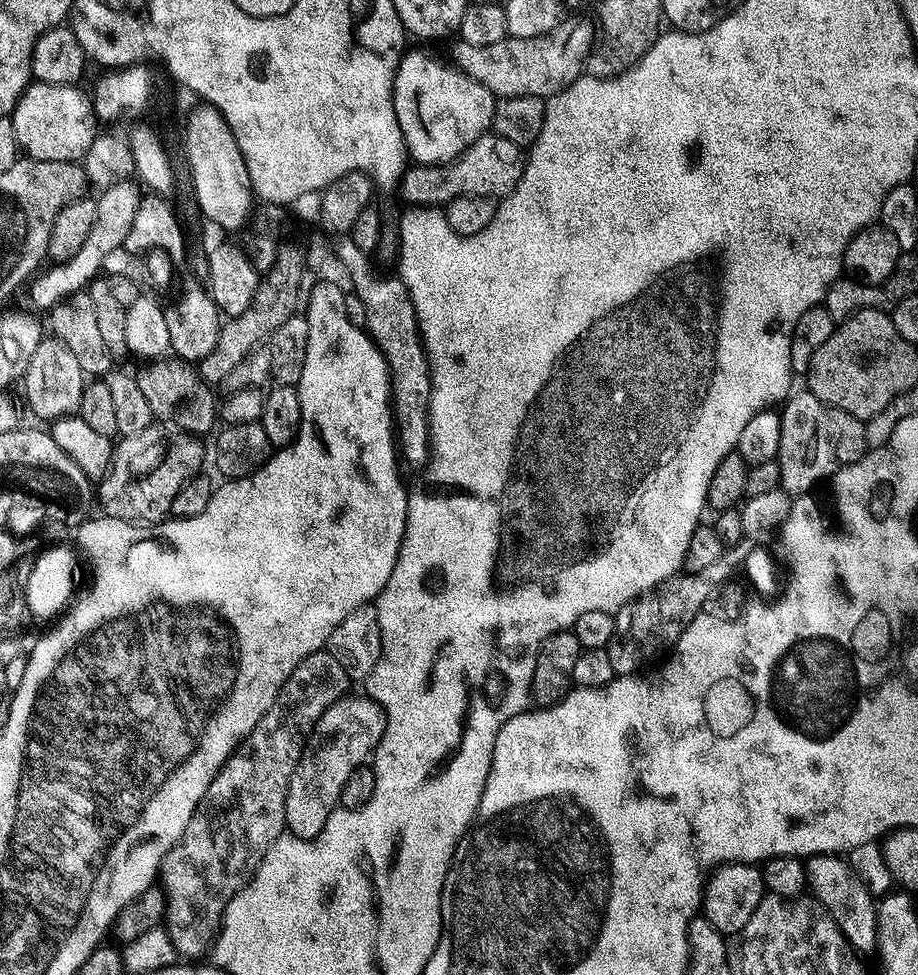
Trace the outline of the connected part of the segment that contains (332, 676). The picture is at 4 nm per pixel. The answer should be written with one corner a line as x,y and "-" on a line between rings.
321,650
302,658
298,666
286,678
282,690
276,695
272,709
250,730
245,740
240,741
236,751
229,756
218,774
210,782
206,794
198,802
180,841
166,854
160,863
159,887
164,889
163,927
168,929
170,942
174,942
177,953
184,958
200,958
216,943
220,925
228,904
247,886
266,850
280,836
285,835
286,790
292,771
306,747
306,734
318,722
318,718
336,700
349,695
350,681
346,670
342,670
338,658
327,650

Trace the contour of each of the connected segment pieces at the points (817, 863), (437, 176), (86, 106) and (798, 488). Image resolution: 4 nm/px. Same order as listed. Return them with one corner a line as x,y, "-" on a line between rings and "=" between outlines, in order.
819,854
804,860
804,874
811,895
838,922
844,935
859,953
872,952
876,946
876,909
874,897
868,887
856,877
847,859
836,854
=
495,134
479,136
450,164
422,164
405,171
398,189
408,206
446,206
459,196
503,198
516,189
524,173
525,153
521,145
=
39,82
29,83
25,88
10,119
14,126
16,140
27,159
49,160
50,162
83,161
90,146
97,138
98,117
96,109
92,107
92,96
89,93
79,92
78,89
79,87
70,84
41,84
=
801,390
793,391
783,401
779,409
780,425
782,426
782,439
778,442
778,454
776,461
780,467
780,487
795,498
811,493
815,484
827,481
836,475
845,464
858,462
866,454
868,443
864,433
864,421
852,417
846,410
835,408
824,401
820,401
812,392

